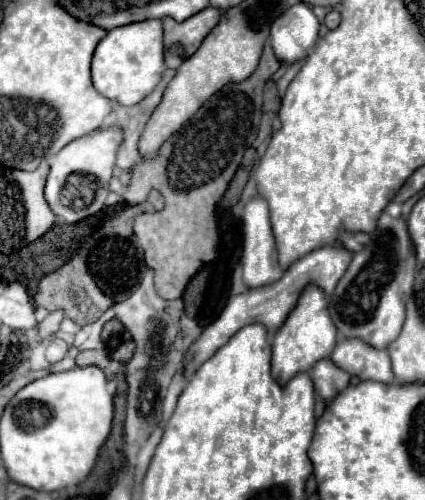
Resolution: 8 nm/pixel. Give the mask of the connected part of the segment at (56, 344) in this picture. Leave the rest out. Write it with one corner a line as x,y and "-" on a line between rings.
53,339
47,347
47,361
53,365
57,361
61,361
69,351
69,345
63,339

